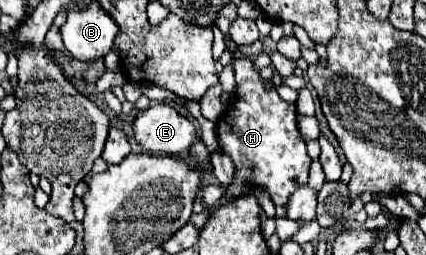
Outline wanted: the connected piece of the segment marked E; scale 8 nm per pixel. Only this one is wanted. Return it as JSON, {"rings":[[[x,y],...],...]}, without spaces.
{"rings":[[[158,104],[134,118],[134,138],[150,154],[178,154],[196,140],[194,124],[172,106]]]}

